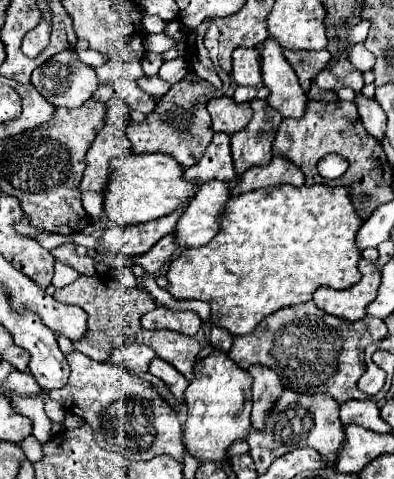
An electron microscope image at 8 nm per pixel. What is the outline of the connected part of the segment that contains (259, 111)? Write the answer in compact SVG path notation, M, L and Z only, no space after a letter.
M263 99L251 101L253 119L243 131L231 135L231 153L237 177L255 165L267 165L271 161L271 143L281 123L281 113L271 109Z

